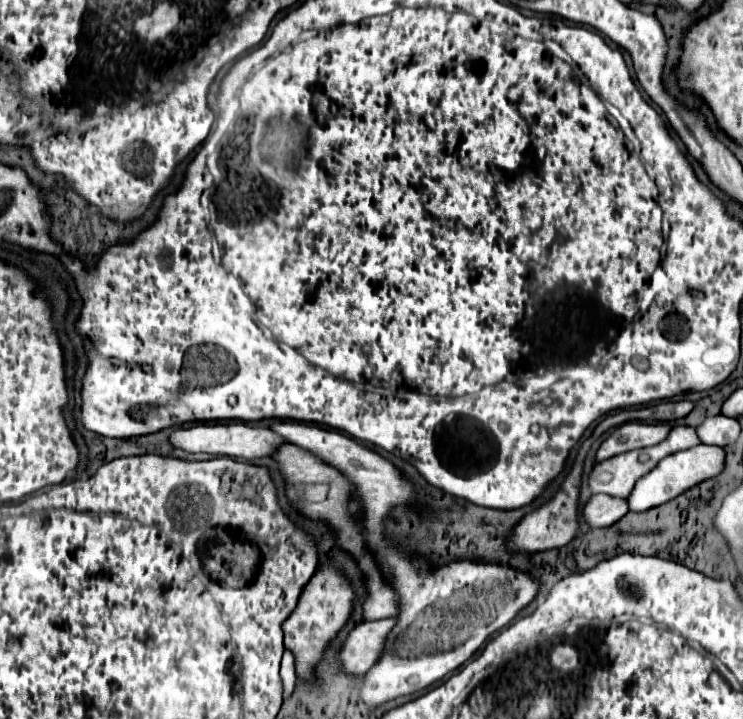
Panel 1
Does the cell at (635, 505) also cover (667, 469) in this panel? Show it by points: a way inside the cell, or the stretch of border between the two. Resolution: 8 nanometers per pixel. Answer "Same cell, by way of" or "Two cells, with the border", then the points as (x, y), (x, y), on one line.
Same cell, by way of (650, 487)

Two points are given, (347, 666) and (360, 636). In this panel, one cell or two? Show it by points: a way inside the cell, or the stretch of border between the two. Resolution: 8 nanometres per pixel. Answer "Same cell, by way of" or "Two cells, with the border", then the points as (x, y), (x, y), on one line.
Same cell, by way of (360, 652)

